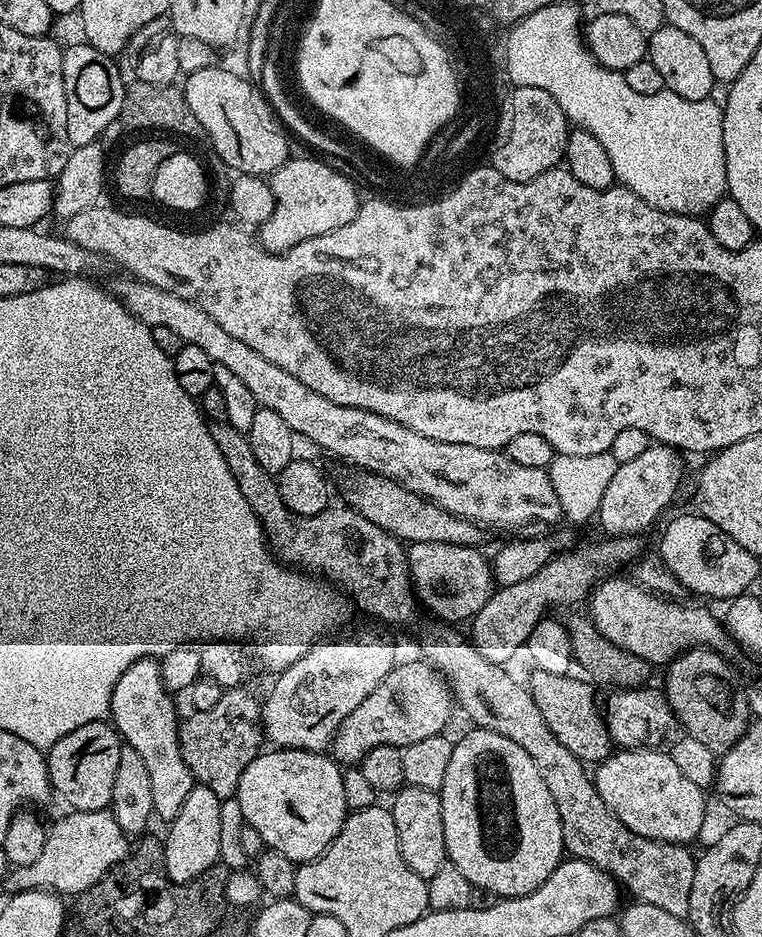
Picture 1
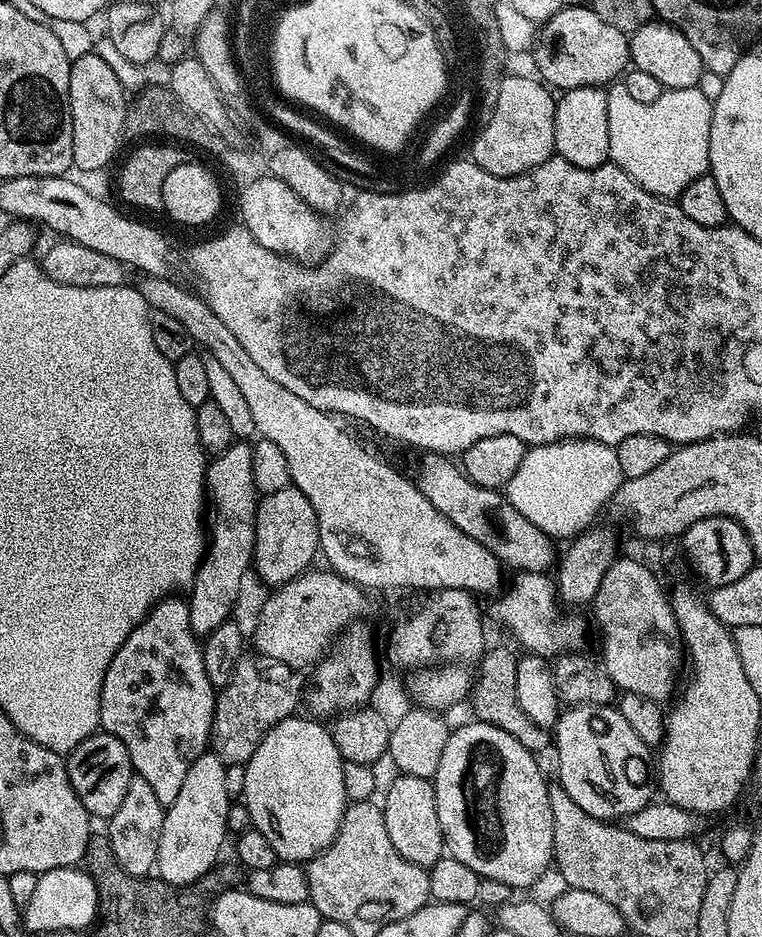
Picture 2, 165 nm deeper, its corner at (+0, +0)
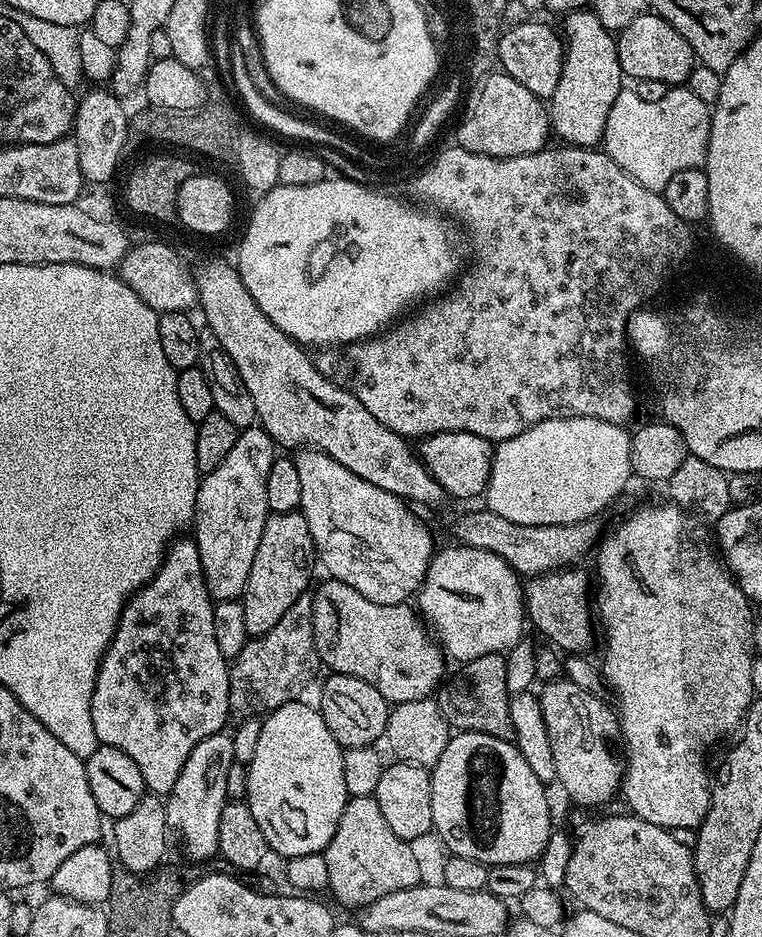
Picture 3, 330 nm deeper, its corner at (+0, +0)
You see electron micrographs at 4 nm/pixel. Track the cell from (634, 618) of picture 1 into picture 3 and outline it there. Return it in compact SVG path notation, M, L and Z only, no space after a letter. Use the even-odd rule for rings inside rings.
M467 546L444 548L435 553L428 567L424 584L414 597L415 607L433 637L449 657L459 662L482 658L495 652L504 654L525 635L524 584L518 573L498 554Z

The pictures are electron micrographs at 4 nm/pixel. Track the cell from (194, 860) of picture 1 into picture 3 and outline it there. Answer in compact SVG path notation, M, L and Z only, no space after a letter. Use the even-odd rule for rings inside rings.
M216 732L210 738L198 742L194 750L190 750L190 758L186 758L186 766L182 766L182 774L178 774L178 782L174 782L174 790L166 797L168 805L168 827L173 833L180 835L184 843L184 852L192 860L208 860L218 853L218 818L222 818L222 810L228 800L226 794L226 774L230 774L230 766L234 763L234 746L231 735Z

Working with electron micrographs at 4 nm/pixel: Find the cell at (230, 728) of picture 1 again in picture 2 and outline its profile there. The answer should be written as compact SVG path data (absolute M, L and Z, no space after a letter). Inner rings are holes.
M245 655L238 662L238 666L234 670L234 674L230 678L230 682L225 688L219 689L216 698L216 709L214 710L214 718L212 719L212 739L210 741L211 751L215 752L225 765L248 763L248 759L254 754L254 750L258 750L258 746L262 742L264 735L269 732L278 722L288 719L297 711L296 708L302 704L302 693L306 688L306 680L304 680L299 671L285 664L280 664L277 660L269 660L267 658L257 658L255 655Z

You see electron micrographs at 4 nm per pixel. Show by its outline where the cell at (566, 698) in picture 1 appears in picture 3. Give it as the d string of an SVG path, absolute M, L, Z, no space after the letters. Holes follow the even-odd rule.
M498 652L486 654L482 658L467 661L463 668L464 681L461 684L449 679L434 696L449 725L462 732L481 732L490 734L494 738L512 740L510 695L506 684L507 662L505 657Z

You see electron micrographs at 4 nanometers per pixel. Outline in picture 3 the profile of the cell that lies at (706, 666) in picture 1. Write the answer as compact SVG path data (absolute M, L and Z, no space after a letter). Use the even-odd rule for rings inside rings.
M557 570L543 576L533 576L524 584L524 611L532 624L544 636L549 636L561 653L584 654L592 644L594 616L590 611L590 588L584 585L580 570Z

